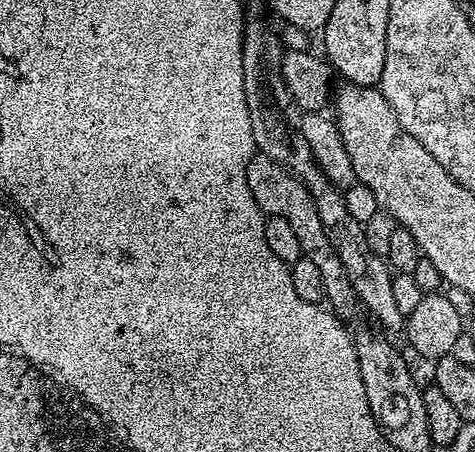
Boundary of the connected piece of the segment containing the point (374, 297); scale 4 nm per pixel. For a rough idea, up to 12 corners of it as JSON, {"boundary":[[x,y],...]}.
{"boundary":[[244,24],[242,69],[256,150],[306,185],[361,304],[403,332],[394,274],[344,191],[272,103],[288,103],[285,47]]}

